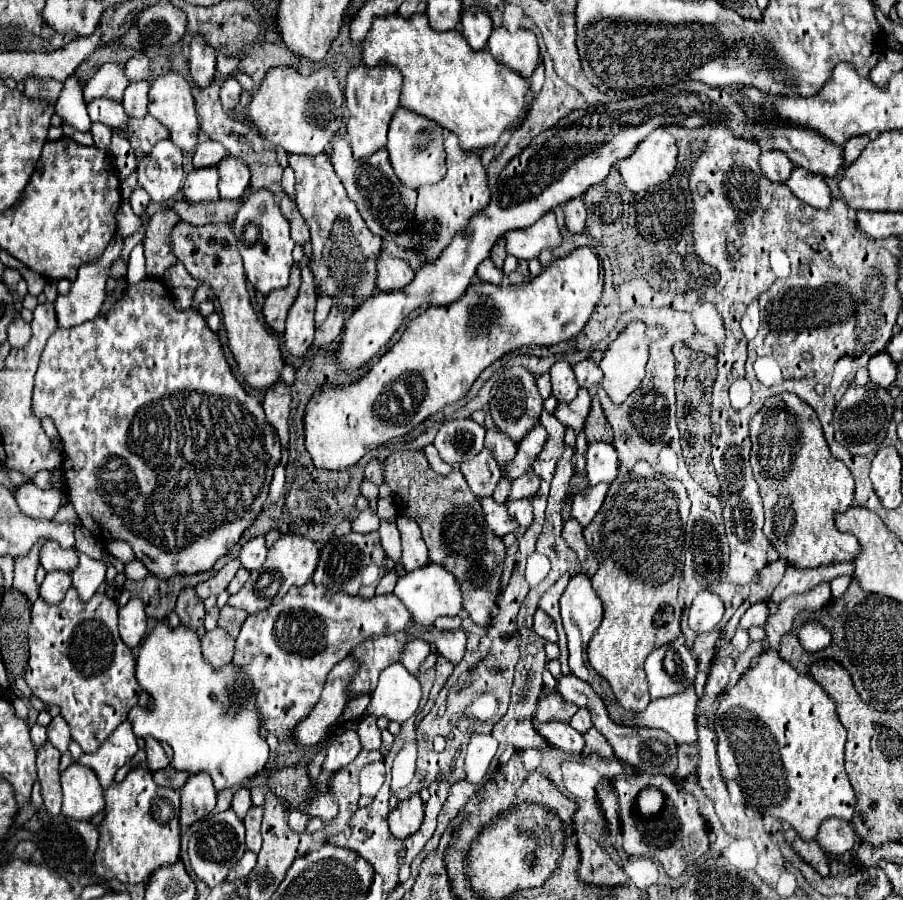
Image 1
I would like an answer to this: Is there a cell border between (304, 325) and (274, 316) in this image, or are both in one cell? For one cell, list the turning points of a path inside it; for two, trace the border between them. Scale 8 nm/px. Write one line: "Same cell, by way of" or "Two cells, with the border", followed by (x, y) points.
Two cells, with the border (282, 336), (286, 327), (289, 309), (291, 309), (299, 294), (302, 283), (301, 269)

